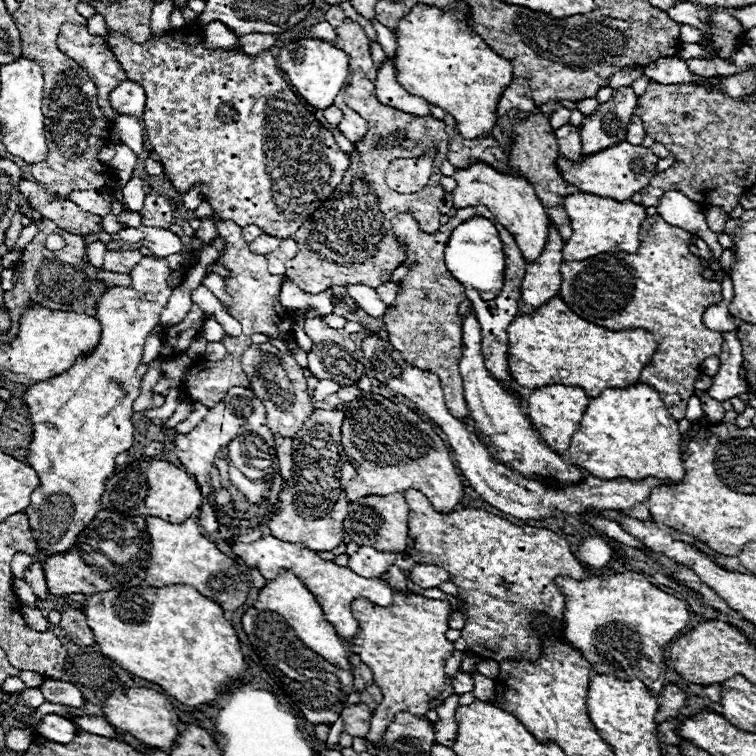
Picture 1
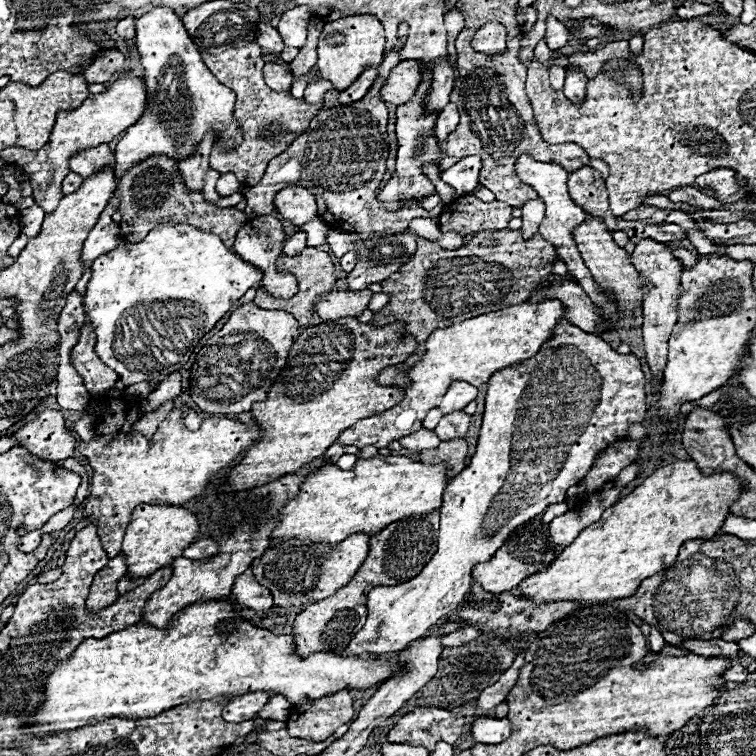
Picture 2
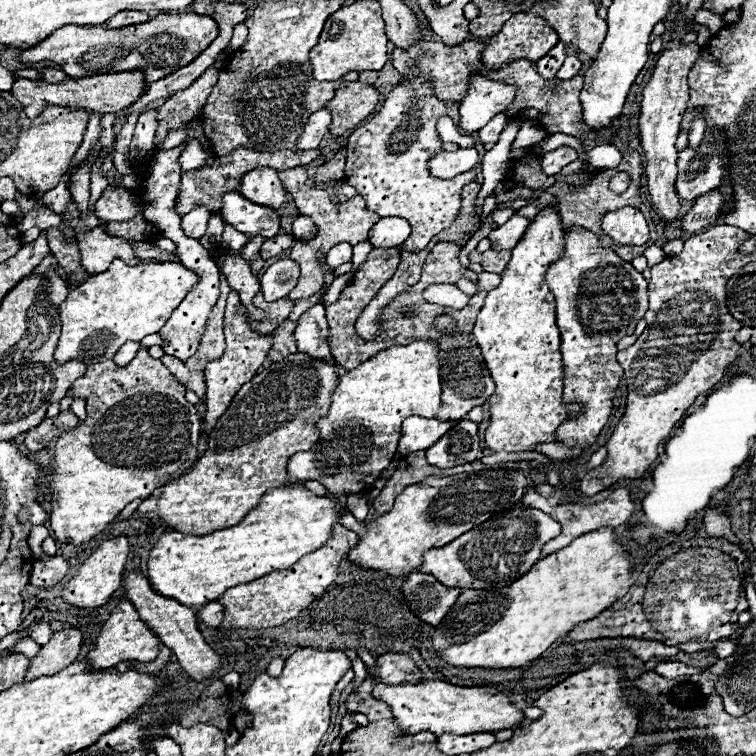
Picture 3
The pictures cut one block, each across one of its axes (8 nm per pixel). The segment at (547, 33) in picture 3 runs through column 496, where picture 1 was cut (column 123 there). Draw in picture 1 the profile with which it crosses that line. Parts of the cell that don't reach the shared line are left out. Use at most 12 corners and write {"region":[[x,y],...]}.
{"region":[[104,34],[172,186],[290,238],[348,156],[270,50]]}

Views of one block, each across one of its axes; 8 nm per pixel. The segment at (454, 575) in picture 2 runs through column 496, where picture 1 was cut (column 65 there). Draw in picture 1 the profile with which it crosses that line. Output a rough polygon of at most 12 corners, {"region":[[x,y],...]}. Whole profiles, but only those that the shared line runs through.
{"region":[[166,258],[98,298],[96,348],[22,394],[26,516],[72,548],[134,444],[146,338],[172,294]]}

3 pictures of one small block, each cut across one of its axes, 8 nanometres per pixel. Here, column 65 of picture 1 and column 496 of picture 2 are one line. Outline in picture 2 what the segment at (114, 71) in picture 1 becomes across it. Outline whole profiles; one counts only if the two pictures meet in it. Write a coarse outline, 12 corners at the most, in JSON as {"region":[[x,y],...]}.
{"region":[[486,22],[472,48],[482,54],[506,52],[506,28]]}

